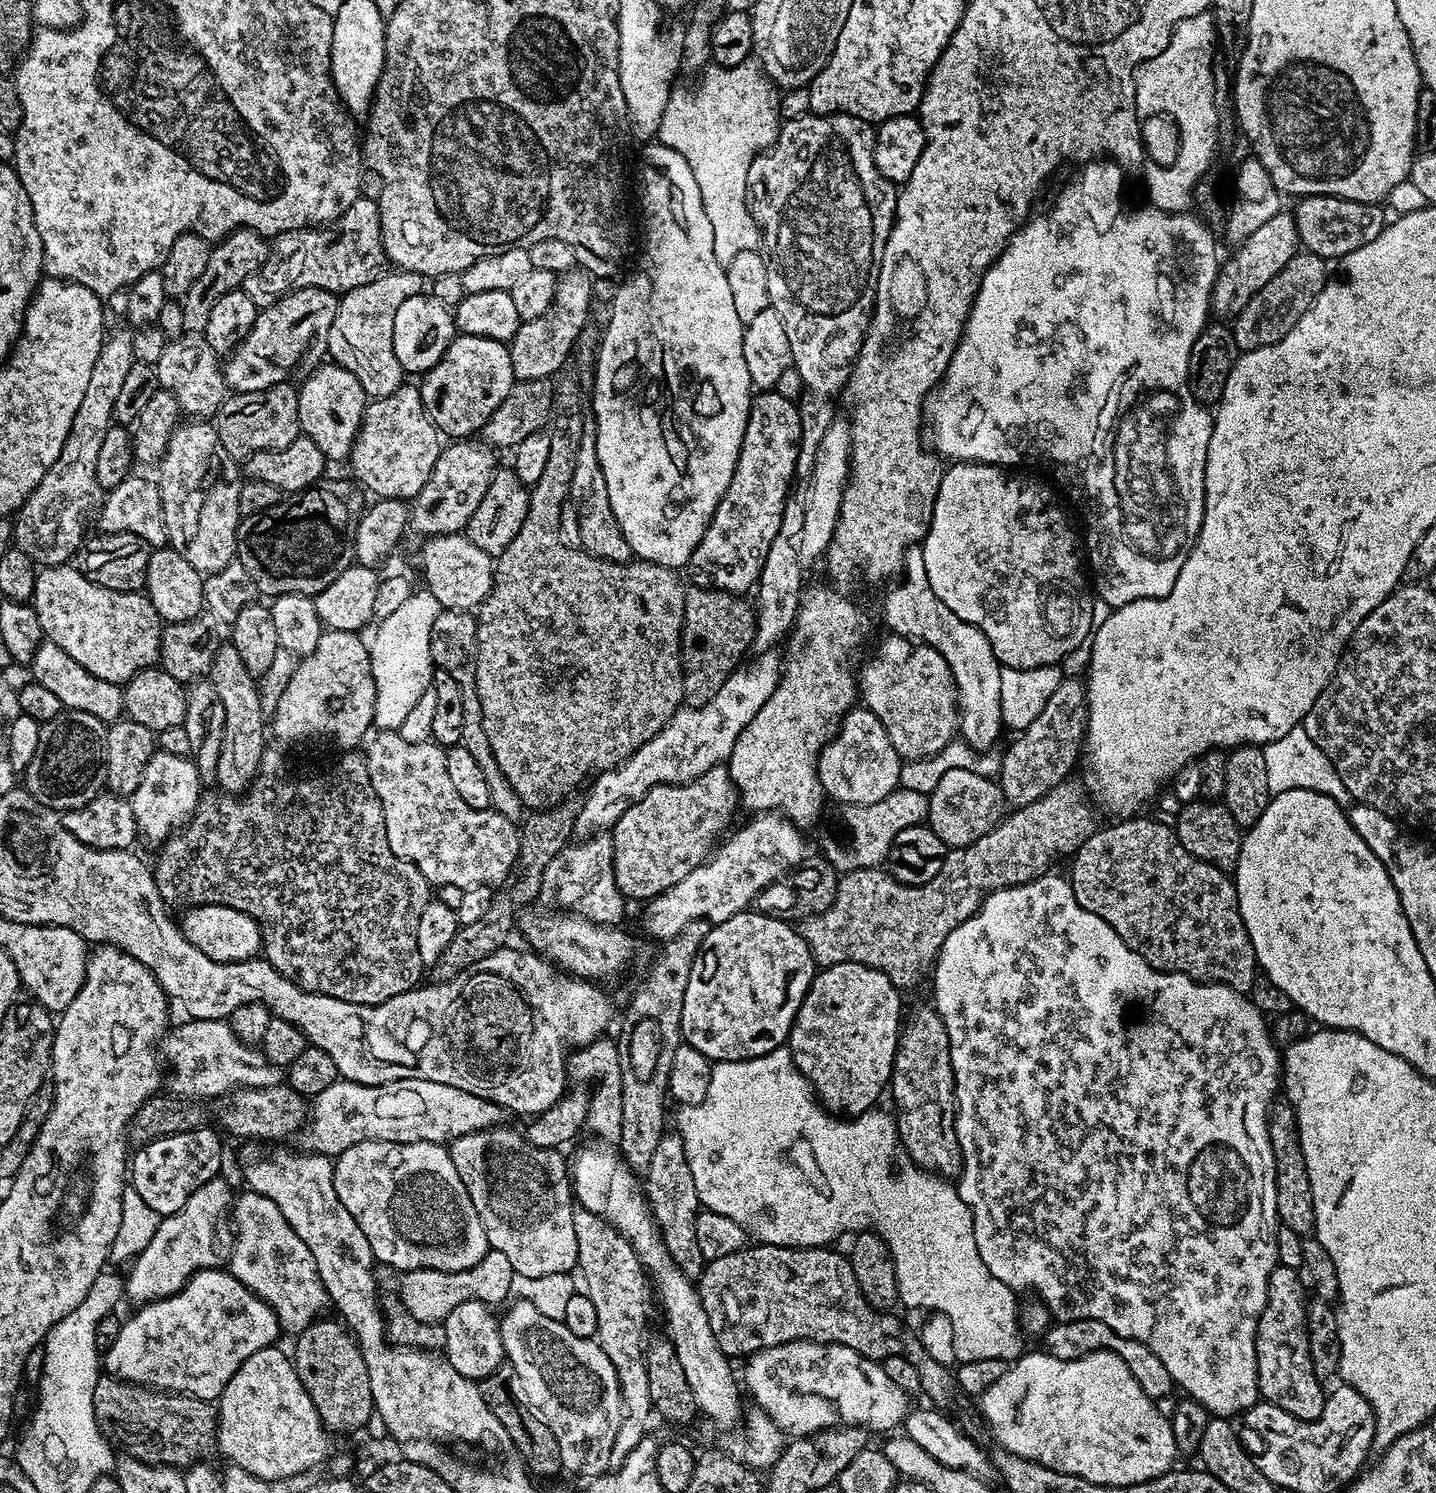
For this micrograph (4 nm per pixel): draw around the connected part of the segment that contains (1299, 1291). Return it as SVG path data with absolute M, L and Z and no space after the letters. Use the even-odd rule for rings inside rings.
M1277 1268L1270 1274L1270 1286L1268 1287L1268 1301L1260 1315L1260 1321L1256 1327L1256 1361L1258 1362L1258 1386L1260 1395L1265 1401L1290 1414L1294 1414L1299 1420L1317 1420L1324 1409L1325 1389L1322 1382L1316 1377L1316 1371L1312 1368L1312 1359L1308 1349L1308 1306L1309 1297L1304 1297L1306 1284L1301 1273L1292 1268Z

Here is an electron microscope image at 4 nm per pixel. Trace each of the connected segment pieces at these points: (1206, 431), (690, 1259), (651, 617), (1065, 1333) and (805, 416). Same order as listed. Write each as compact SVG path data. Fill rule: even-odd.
M1097 158L1081 168L1084 169L1080 177L1070 181L1041 216L1033 215L1025 220L1024 225L1008 239L1000 257L986 270L948 368L924 401L922 420L926 425L927 439L928 436L932 439L931 447L945 461L1009 466L1029 460L1045 468L1056 479L1055 487L1060 487L1068 495L1069 502L1076 507L1084 523L1082 544L1086 549L1086 564L1095 595L1113 609L1135 600L1157 600L1170 594L1178 570L1182 570L1182 562L1186 562L1200 533L1206 454L1214 416L1205 405L1196 401L1190 390L1188 363L1194 342L1209 323L1218 259L1213 229L1200 216L1188 212L1163 212L1161 208L1151 206L1127 212L1124 209L1125 169L1111 158Z
M666 1134L662 1142L658 1142L658 1150L654 1150L654 1159L650 1161L646 1173L646 1195L670 1258L674 1258L676 1265L686 1275L699 1277L706 1263L695 1233L696 1217L702 1211L702 1205L698 1190L694 1190L694 1174L690 1174L690 1162L686 1158L684 1143L678 1134Z
M575 379L564 380L561 384L557 383L554 388L552 398L552 411L554 413L550 421L550 455L546 457L546 466L542 469L542 478L538 478L536 484L531 485L530 495L528 498L528 509L526 510L526 522L522 522L522 530L518 530L518 534L514 534L514 542L510 542L510 546L506 546L506 550L502 550L500 556L495 557L494 571L492 573L492 589L486 599L480 603L478 611L475 613L476 625L478 626L478 654L476 655L476 689L478 690L478 702L482 702L482 722L486 726L486 738L490 738L490 750L494 750L494 758L498 762L498 770L502 770L502 774L506 778L506 782L510 782L510 786L514 790L514 794L518 794L518 798L528 810L543 810L545 808L557 808L559 804L563 804L565 800L573 795L572 792L584 779L595 777L602 772L608 772L612 768L619 768L628 757L633 756L646 742L650 742L650 738L657 736L665 726L670 722L670 718L684 704L684 671L680 665L680 635L684 629L684 594L685 585L680 585L680 580L675 571L671 568L663 568L657 564L651 564L645 560L637 560L635 558L628 561L627 564L619 564L618 562L610 562L603 560L597 556L592 556L589 552L585 552L583 548L571 548L562 542L560 537L560 515L562 510L570 500L570 478L574 478L574 462L578 462L578 450L582 446L582 430L586 423L586 417L580 413L580 388L581 385Z
M1075 1320L1074 1322L1053 1323L1048 1331L1042 1337L1043 1347L1049 1356L1062 1358L1063 1360L1076 1360L1084 1356L1087 1352L1113 1352L1130 1366L1130 1374L1134 1374L1134 1379L1138 1381L1138 1386L1146 1390L1146 1394L1151 1400L1158 1400L1164 1395L1170 1395L1174 1392L1174 1385L1167 1372L1166 1366L1162 1366L1162 1361L1158 1359L1151 1350L1142 1346L1142 1342L1134 1342L1130 1338L1120 1336L1110 1326L1106 1326L1097 1320Z
M803 114L804 116L796 116L793 120L785 119L780 126L778 138L770 147L761 152L752 164L752 174L748 181L748 198L752 210L752 216L756 219L756 223L762 226L762 252L766 257L766 290L768 291L769 305L778 314L778 318L782 318L782 326L786 329L786 338L790 338L790 354L792 355L792 367L796 369L800 376L802 391L798 397L798 407L800 410L800 425L802 426L802 434L800 435L800 453L798 454L798 462L796 463L796 480L800 481L793 487L784 513L782 514L782 526L778 538L774 538L774 542L770 542L770 554L766 554L766 562L762 566L762 574L756 582L754 589L754 607L756 609L756 639L754 648L757 653L769 651L776 643L783 638L784 635L789 635L790 629L796 623L796 611L800 609L800 598L806 587L806 579L804 580L805 565L800 558L800 550L798 540L794 534L800 533L802 530L802 518L804 517L804 507L806 506L806 498L808 497L807 482L812 478L812 463L816 457L818 450L818 442L822 442L822 434L826 434L826 430L832 425L834 413L832 413L832 392L836 392L845 387L848 383L848 373L852 363L856 360L856 356L860 352L860 347L864 341L865 334L868 333L868 323L872 321L872 307L876 301L876 283L878 282L878 270L882 266L882 250L886 246L886 238L890 238L890 230L892 223L896 217L896 198L898 195L897 185L890 180L885 180L883 174L878 170L878 166L874 162L874 154L872 147L876 145L876 134L873 125L867 120L858 118L857 116L845 116L837 114L835 116L817 116L815 114ZM836 132L840 134L850 150L852 150L852 158L858 166L858 172L806 172L810 160L814 158L814 152L826 142L826 138Z

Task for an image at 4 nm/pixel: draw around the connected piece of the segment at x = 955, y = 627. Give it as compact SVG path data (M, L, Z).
M923 547L909 548L904 555L902 579L896 583L884 596L884 620L892 627L889 629L897 636L907 636L930 645L942 654L942 658L946 658L946 666L950 666L956 683L959 735L976 753L993 749L1000 730L1005 727L1002 716L1002 665L998 658L994 658L994 650L986 634L962 622L962 618L958 618L958 614L954 614L954 610L950 610L950 606L946 606L934 590L930 590Z

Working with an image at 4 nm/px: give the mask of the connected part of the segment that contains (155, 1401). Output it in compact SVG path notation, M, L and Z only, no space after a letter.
M107 1374L101 1375L99 1382L94 1386L94 1423L98 1429L99 1435L103 1436L109 1444L115 1446L123 1455L133 1456L147 1464L169 1464L171 1468L187 1469L189 1466L199 1464L205 1459L207 1452L216 1444L216 1407L215 1403L207 1400L199 1400L196 1396L187 1394L173 1394L170 1392L161 1392L153 1390L142 1384L131 1384L128 1380L118 1380L114 1376Z

